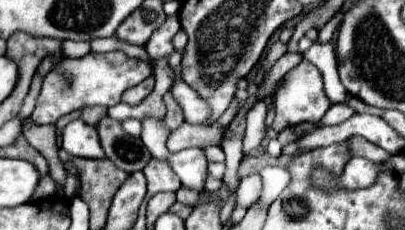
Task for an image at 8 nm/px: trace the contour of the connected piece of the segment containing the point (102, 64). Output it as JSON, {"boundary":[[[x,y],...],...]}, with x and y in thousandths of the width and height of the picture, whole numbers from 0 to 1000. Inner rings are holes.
{"boundary":[[[301,222],[277,230],[217,230],[198,257],[158,248],[133,300],[109,335],[109,370],[99,422],[89,439],[89,474],[79,491],[79,526],[89,543],[119,543],[202,465],[277,465],[296,448],[296,413],[316,387],[356,352],[375,326],[375,283],[351,257],[326,257]]]}

